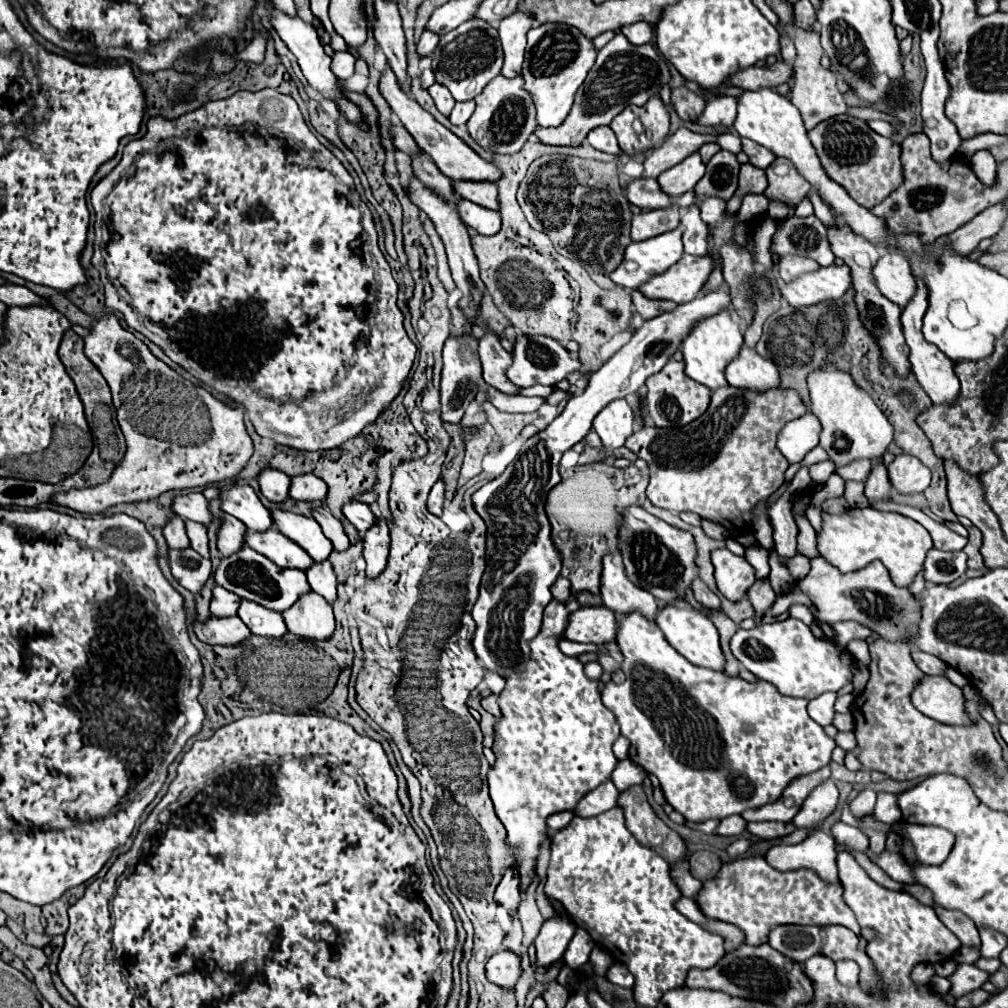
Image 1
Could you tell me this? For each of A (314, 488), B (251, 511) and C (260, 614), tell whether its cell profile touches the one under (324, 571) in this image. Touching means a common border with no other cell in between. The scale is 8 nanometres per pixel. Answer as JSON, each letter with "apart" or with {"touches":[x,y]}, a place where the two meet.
{"A":"apart","B":"apart","C":"apart"}

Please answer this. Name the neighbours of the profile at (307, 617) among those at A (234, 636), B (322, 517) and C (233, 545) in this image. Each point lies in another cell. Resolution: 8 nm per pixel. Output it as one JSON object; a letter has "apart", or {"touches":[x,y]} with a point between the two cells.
{"A":"apart","B":"apart","C":"apart"}

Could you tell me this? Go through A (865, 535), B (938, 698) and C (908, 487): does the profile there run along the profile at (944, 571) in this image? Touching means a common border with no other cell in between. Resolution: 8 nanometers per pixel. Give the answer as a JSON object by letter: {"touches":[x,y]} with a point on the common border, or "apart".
{"A":{"touches":[925,556]},"B":"apart","C":"apart"}

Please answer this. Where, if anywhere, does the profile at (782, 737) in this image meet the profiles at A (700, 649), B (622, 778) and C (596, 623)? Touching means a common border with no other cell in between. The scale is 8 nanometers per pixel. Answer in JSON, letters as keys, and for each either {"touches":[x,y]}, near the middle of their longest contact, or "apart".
{"A":{"touches":[682,655]},"B":{"touches":[638,765]},"C":{"touches":[616,630]}}

